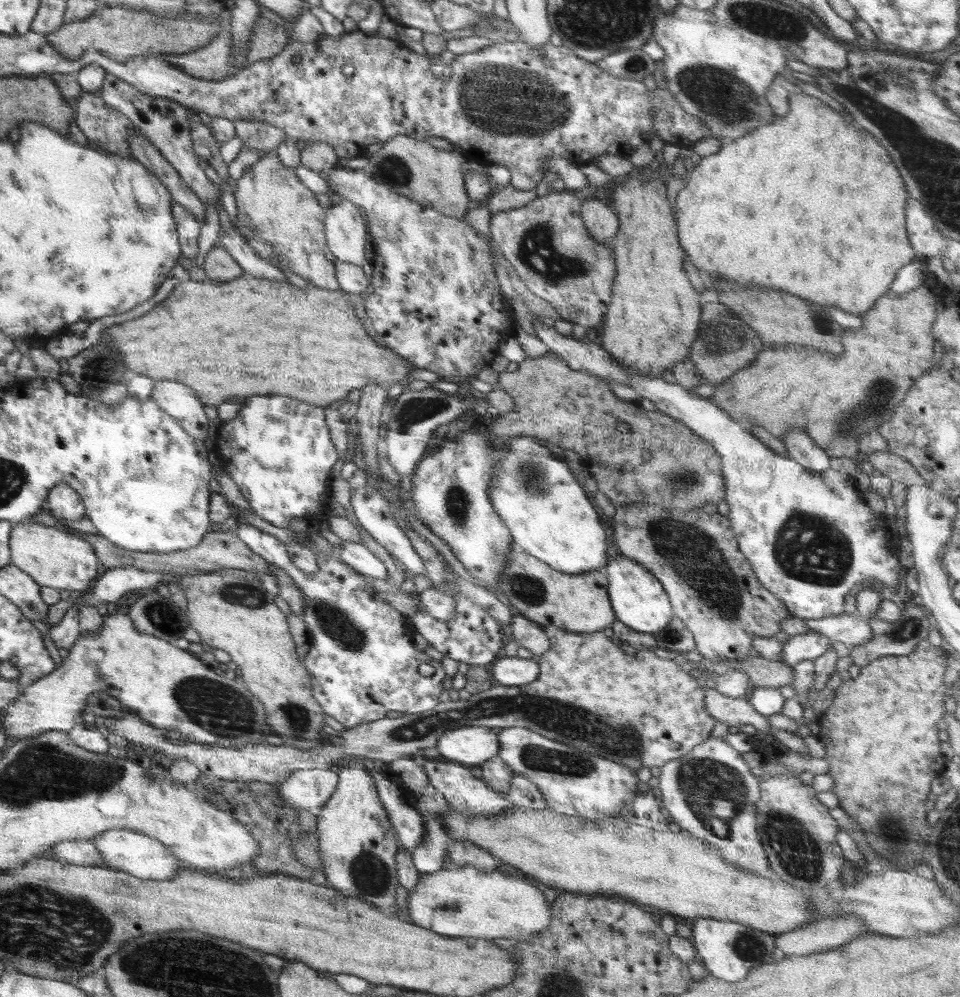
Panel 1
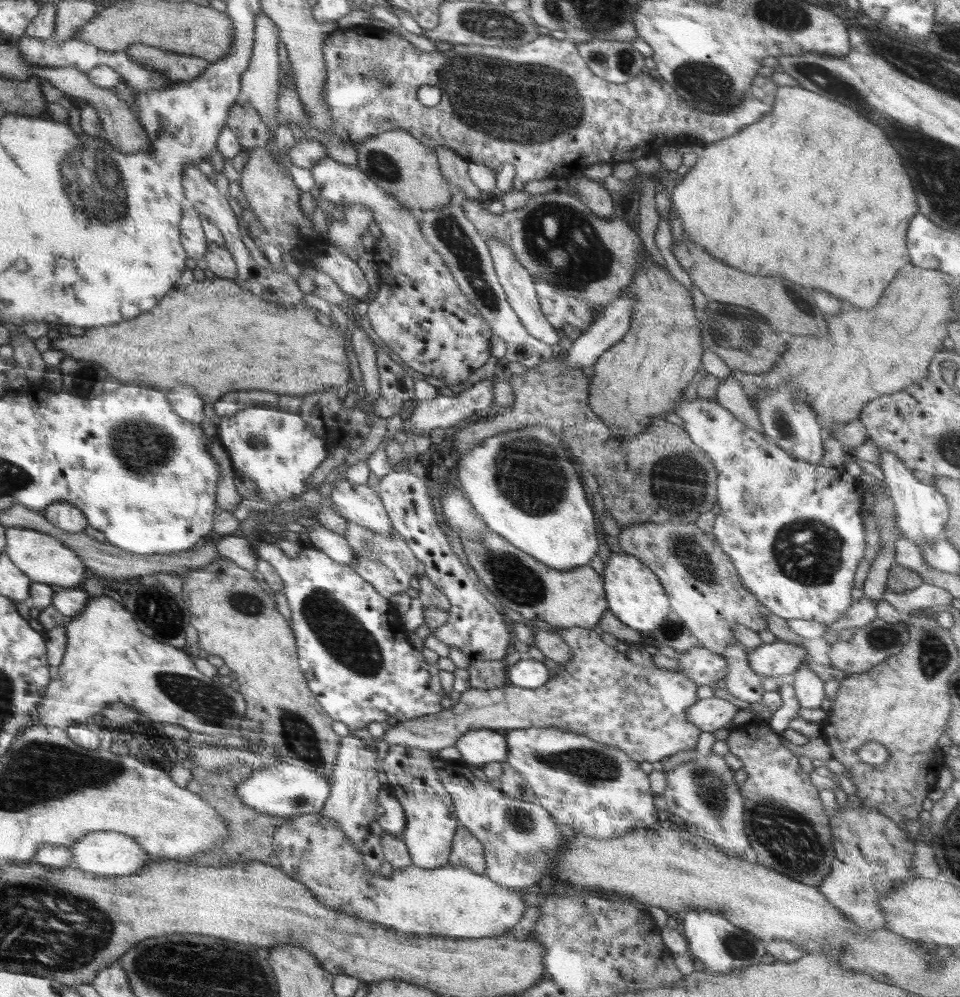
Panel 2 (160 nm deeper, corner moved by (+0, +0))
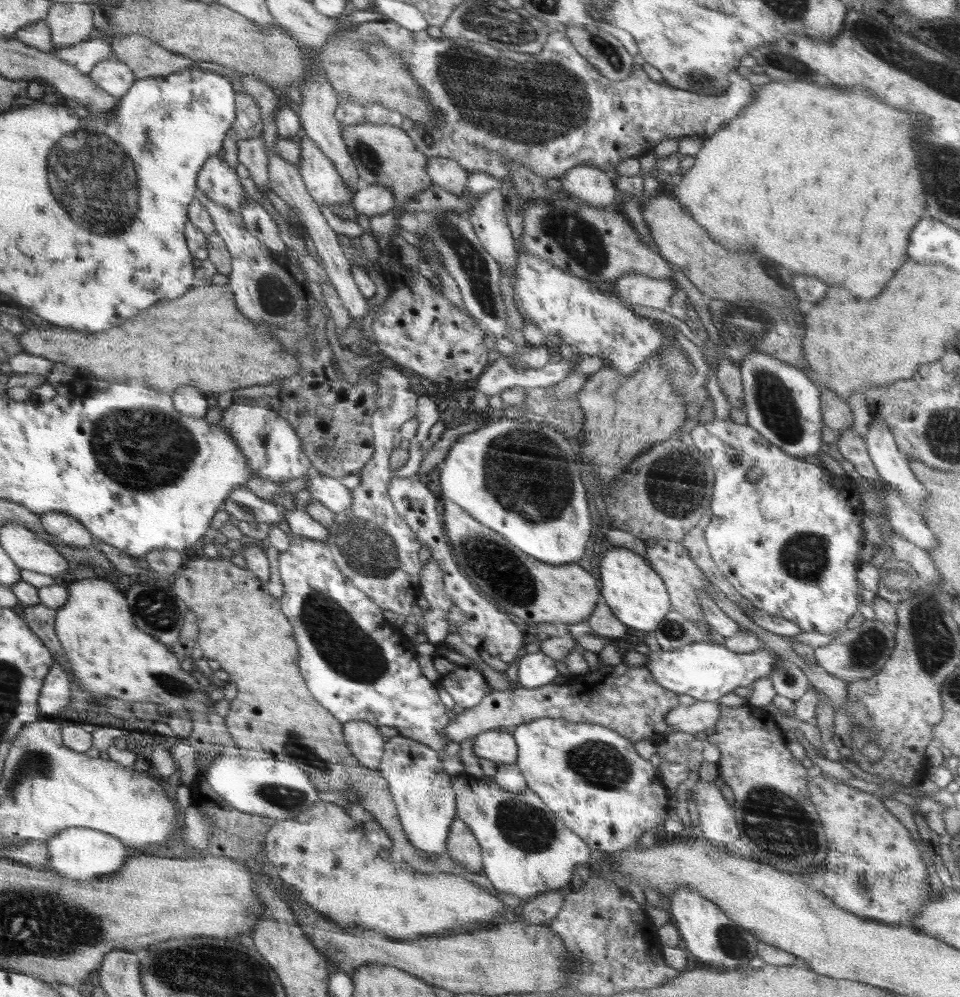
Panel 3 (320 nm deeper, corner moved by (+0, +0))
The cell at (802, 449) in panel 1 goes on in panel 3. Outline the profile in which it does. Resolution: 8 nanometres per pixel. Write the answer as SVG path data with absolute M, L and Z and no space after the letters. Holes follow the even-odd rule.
M768 353L741 357L746 422L766 441L793 457L816 456L822 447L821 391L802 369L777 361Z

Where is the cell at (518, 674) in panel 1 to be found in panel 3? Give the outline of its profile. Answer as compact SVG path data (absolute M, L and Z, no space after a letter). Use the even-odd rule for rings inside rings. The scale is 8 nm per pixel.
M542 651L523 652L519 658L519 686L526 689L551 685L558 675L553 658L546 656Z

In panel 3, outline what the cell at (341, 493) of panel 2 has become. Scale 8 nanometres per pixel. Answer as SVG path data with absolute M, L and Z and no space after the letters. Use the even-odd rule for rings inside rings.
M312 473L306 480L306 490L312 494L313 500L320 501L333 513L347 511L352 504L351 490L343 486L340 479Z

